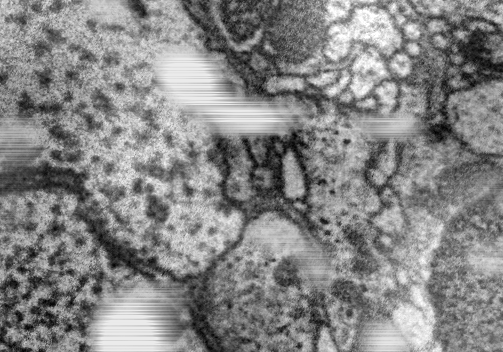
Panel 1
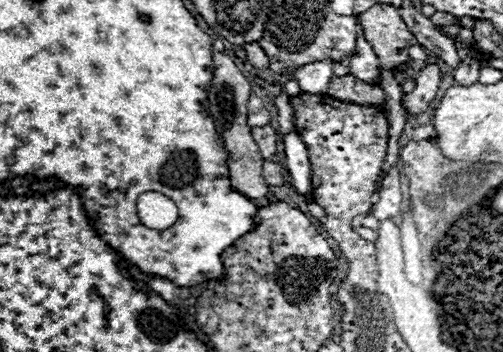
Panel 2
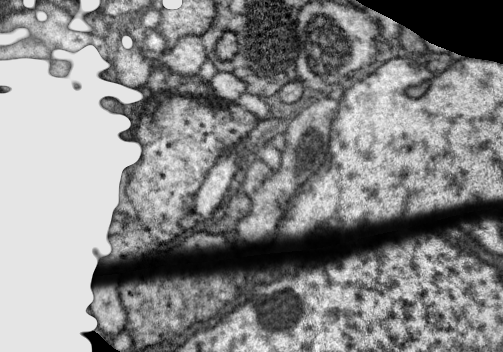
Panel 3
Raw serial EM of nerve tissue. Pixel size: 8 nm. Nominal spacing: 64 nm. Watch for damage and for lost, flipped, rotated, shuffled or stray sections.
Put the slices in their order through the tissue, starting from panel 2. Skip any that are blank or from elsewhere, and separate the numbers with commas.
2, 3, 1

